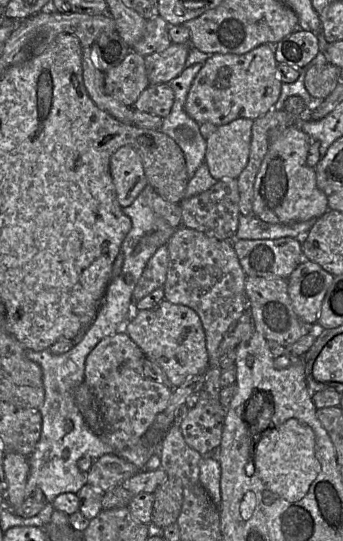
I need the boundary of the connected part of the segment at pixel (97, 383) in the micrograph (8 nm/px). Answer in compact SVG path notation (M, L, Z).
M123 330L102 339L85 361L84 382L97 402L102 420L100 437L116 449L138 443L158 414L168 406L173 387L167 387L144 373L146 358L142 350Z

